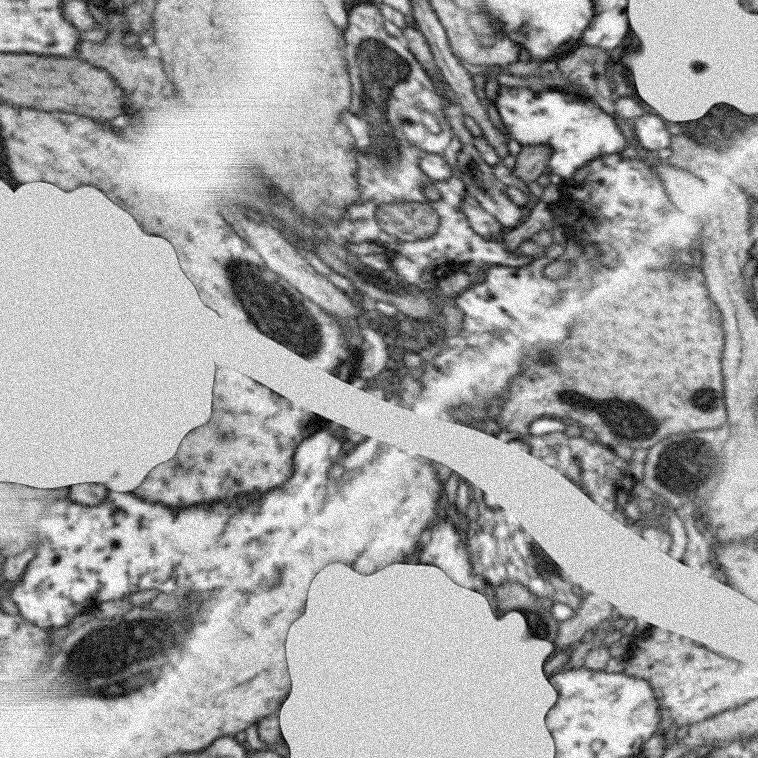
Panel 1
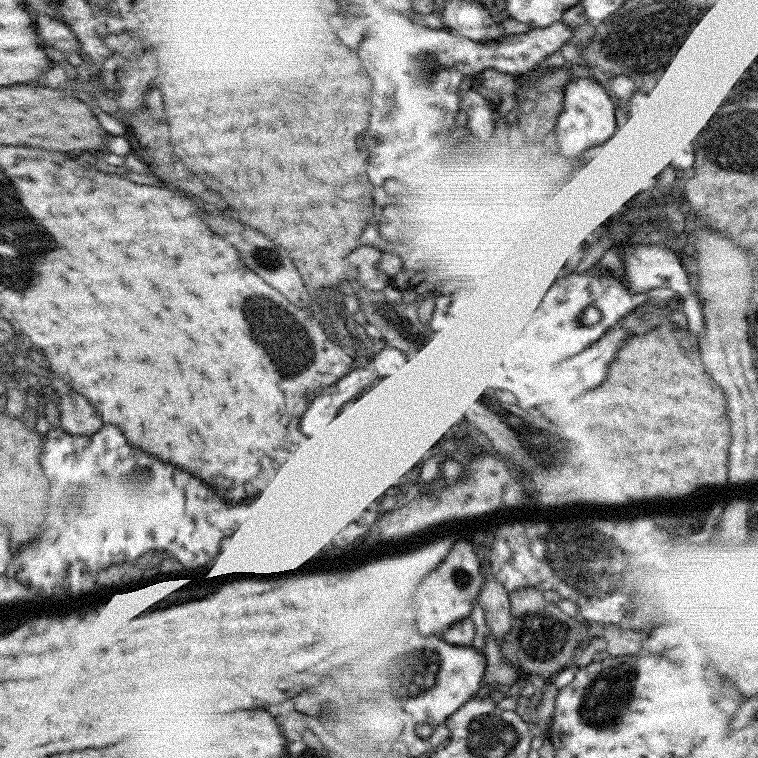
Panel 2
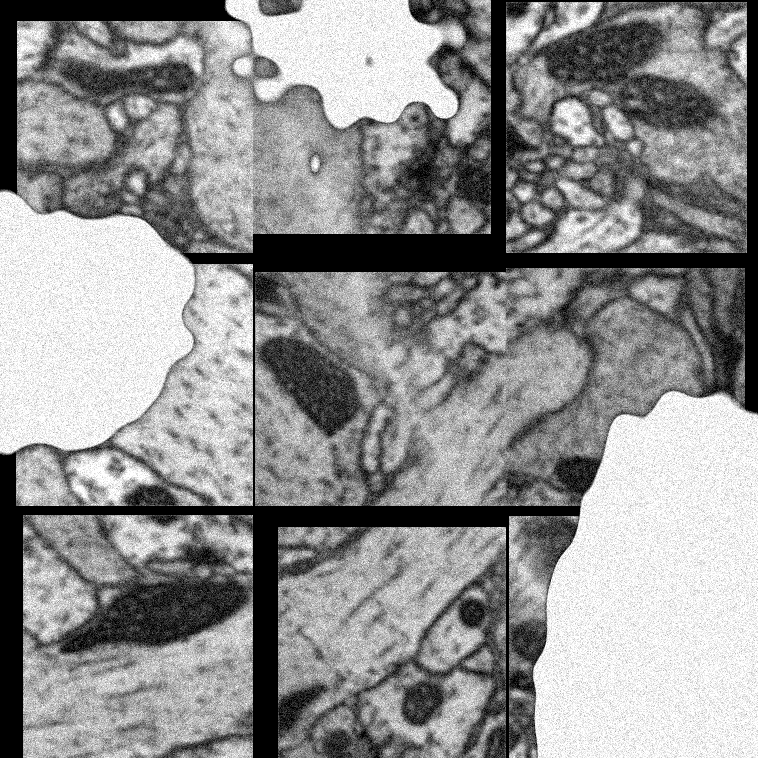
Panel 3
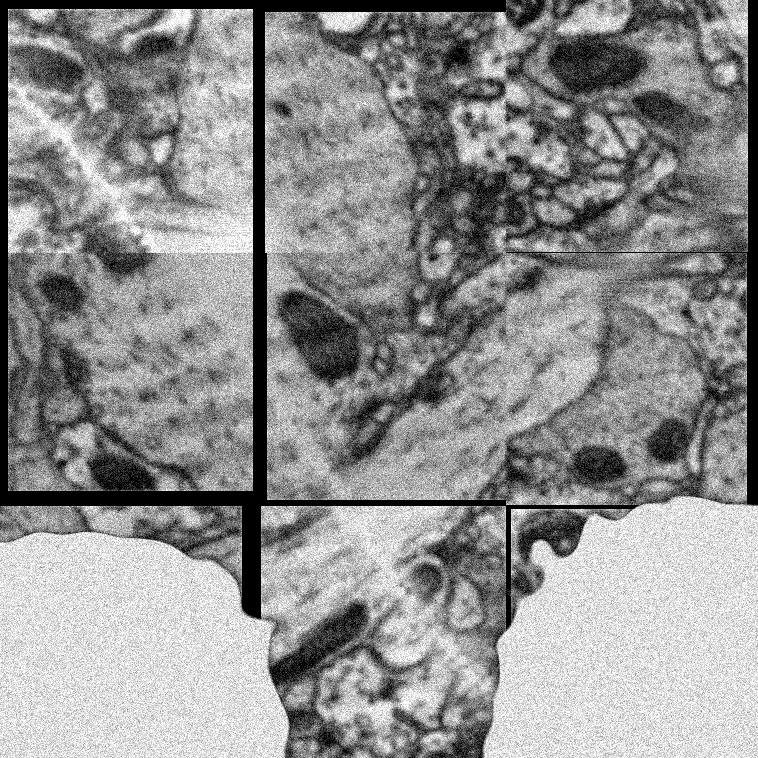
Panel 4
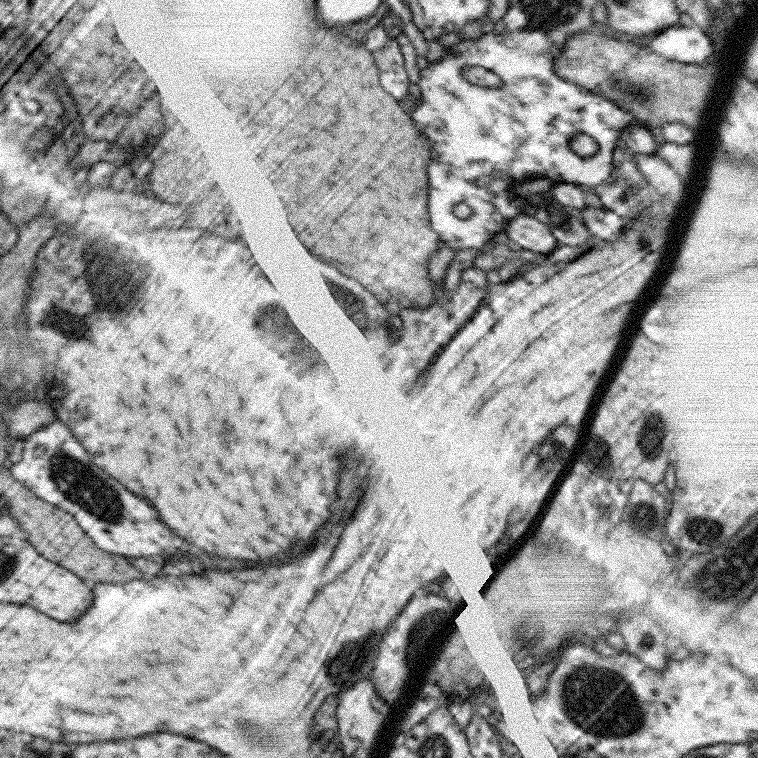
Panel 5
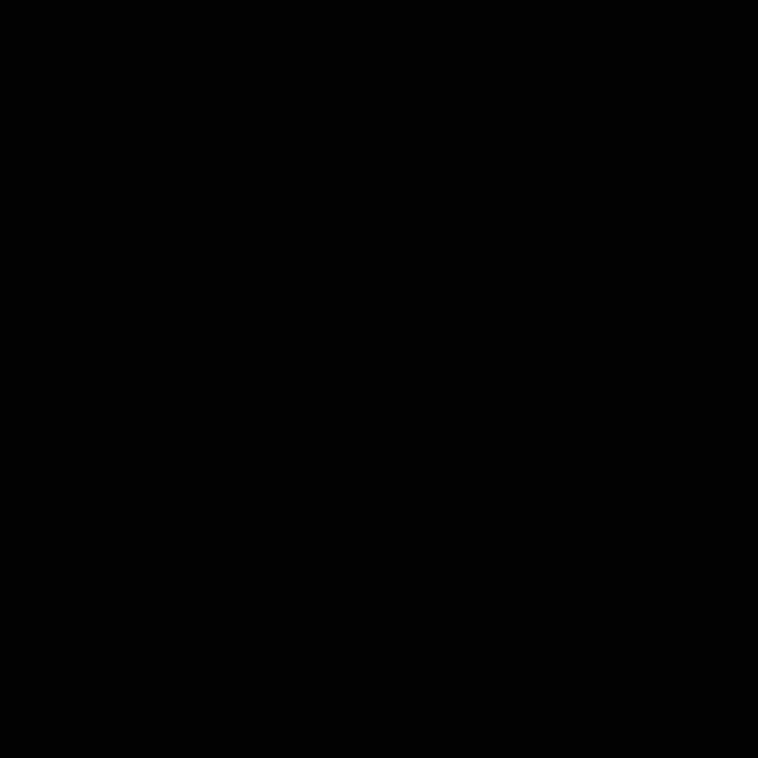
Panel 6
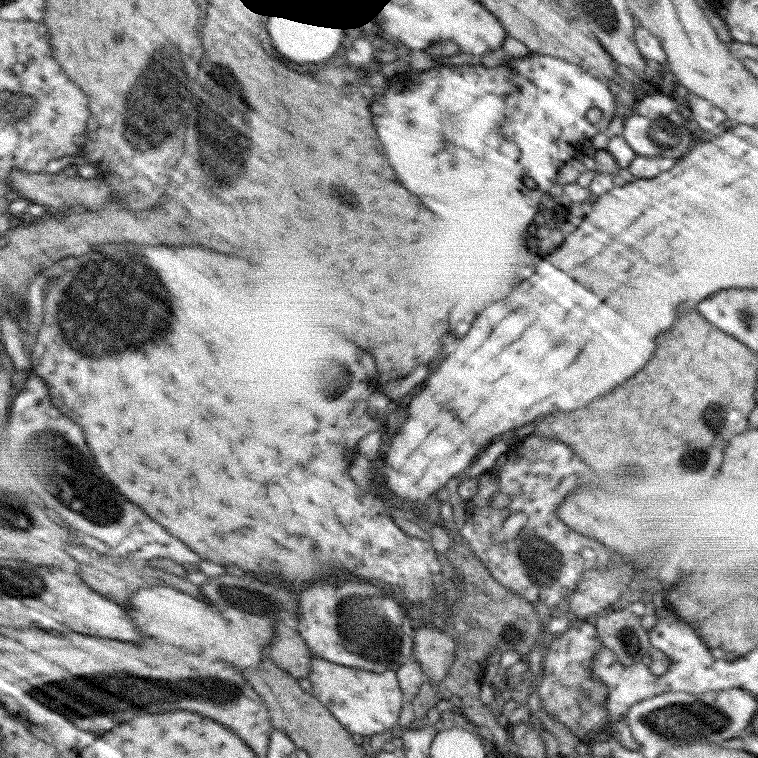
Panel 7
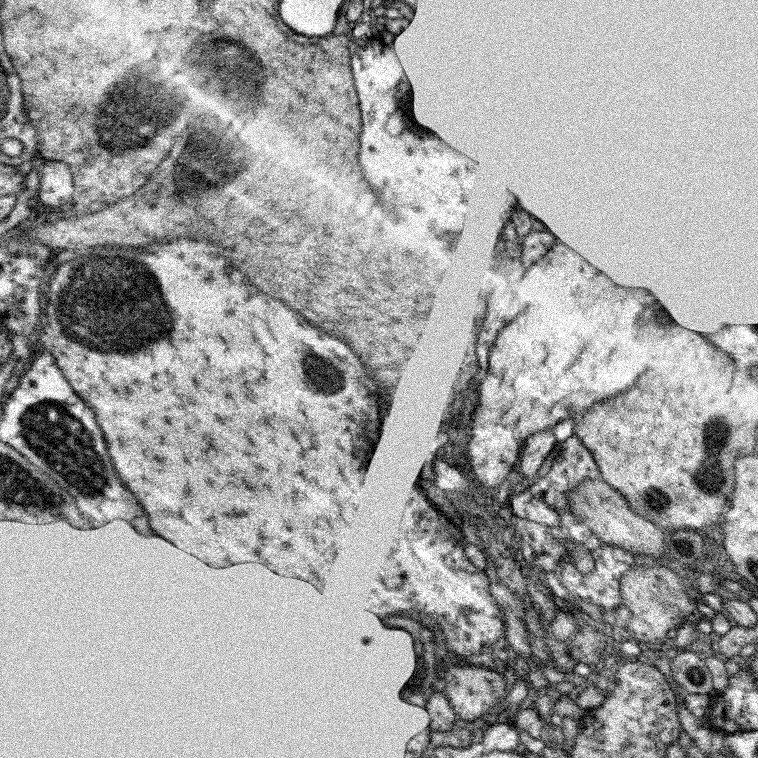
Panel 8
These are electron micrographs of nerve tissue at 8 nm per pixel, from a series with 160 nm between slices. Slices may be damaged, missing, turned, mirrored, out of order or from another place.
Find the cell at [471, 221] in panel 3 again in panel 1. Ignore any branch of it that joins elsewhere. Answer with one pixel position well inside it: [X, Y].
[487, 225]

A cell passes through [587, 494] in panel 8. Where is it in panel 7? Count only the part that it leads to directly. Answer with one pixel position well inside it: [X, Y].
[612, 519]

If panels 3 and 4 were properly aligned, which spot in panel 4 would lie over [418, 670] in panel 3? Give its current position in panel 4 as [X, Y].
[390, 646]

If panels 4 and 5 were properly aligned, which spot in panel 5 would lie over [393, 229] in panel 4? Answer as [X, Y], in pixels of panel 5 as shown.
[404, 195]

